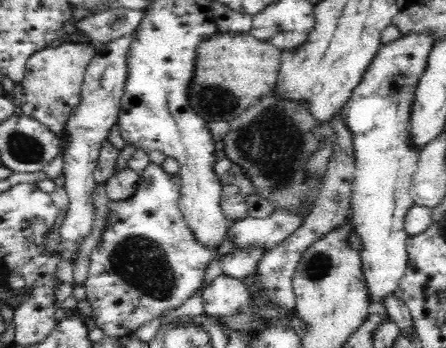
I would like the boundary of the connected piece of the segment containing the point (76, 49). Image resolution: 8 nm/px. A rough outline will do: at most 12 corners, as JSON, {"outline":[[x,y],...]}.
{"outline":[[93,41],[26,62],[20,107],[61,134],[81,100]]}

